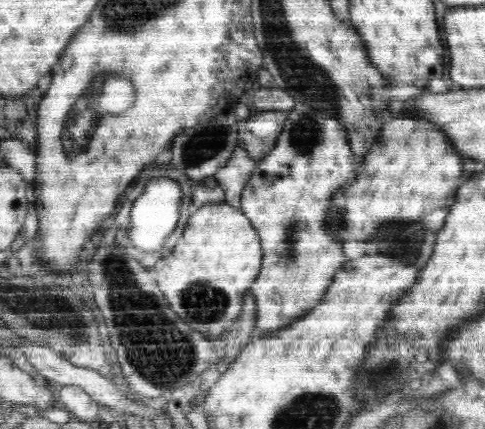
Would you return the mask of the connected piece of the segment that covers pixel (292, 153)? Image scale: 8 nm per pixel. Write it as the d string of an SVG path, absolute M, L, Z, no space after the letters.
M295 103L278 136L276 145L257 163L241 197L241 210L254 225L264 251L260 275L252 285L257 316L255 327L262 335L276 333L282 327L296 323L300 317L314 310L324 297L324 291L332 283L332 277L347 261L343 245L325 227L328 203L336 189L354 183L356 165L347 140L346 125L339 118L311 106Z

